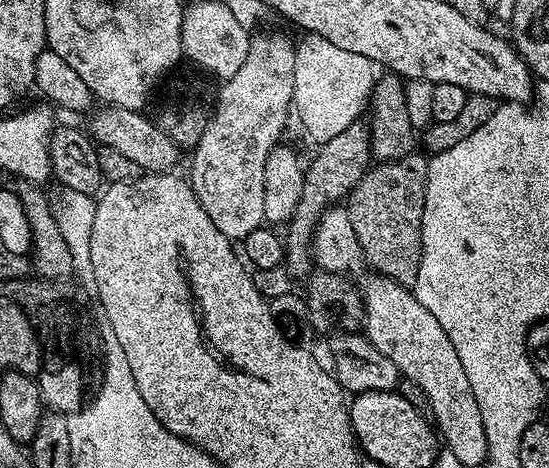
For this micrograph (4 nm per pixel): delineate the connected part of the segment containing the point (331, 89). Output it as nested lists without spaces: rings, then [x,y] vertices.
[[[310,34],[296,43],[293,65],[293,112],[299,115],[305,131],[316,145],[329,142],[347,130],[362,113],[377,79],[374,63],[363,55],[343,51],[328,40]]]

